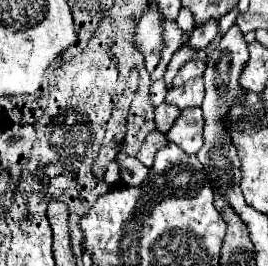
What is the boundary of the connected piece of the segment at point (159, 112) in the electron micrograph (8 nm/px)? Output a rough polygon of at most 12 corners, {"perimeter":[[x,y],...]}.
{"perimeter":[[165,102],[155,108],[157,130],[165,132],[173,126],[179,108]]}

